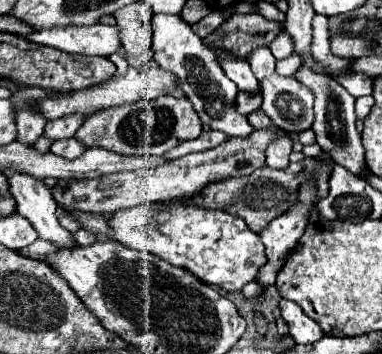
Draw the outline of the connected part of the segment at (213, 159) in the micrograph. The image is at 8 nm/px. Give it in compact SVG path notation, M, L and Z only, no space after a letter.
M270 127L270 129L254 129L248 137L230 137L222 145L214 149L206 149L200 153L188 153L180 159L174 159L160 167L144 167L138 171L128 173L114 173L114 175L102 175L98 179L58 179L56 187L52 189L52 195L60 207L66 211L70 209L82 209L92 213L114 213L126 207L136 207L144 203L154 201L166 201L174 197L190 197L192 193L202 191L206 185L228 179L228 177L240 177L250 175L256 169L266 165L266 149L272 141L278 137L292 137L290 133Z

